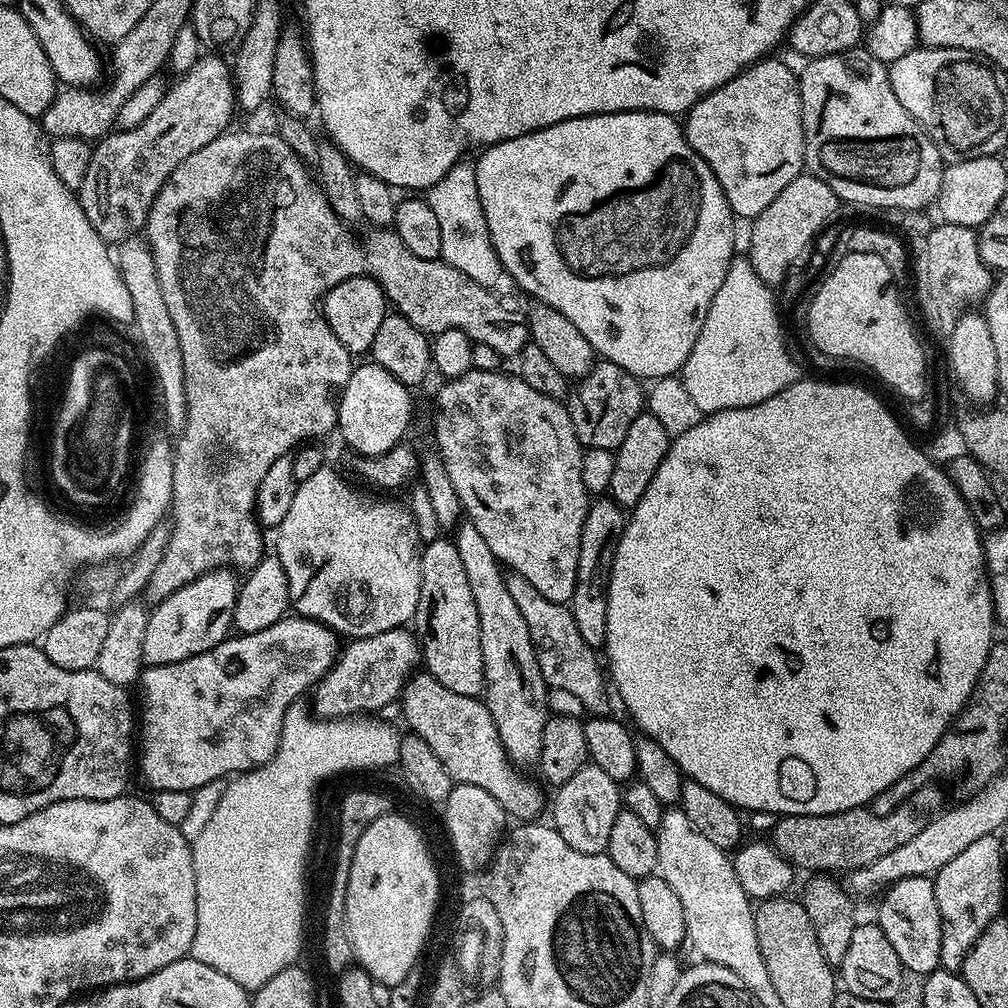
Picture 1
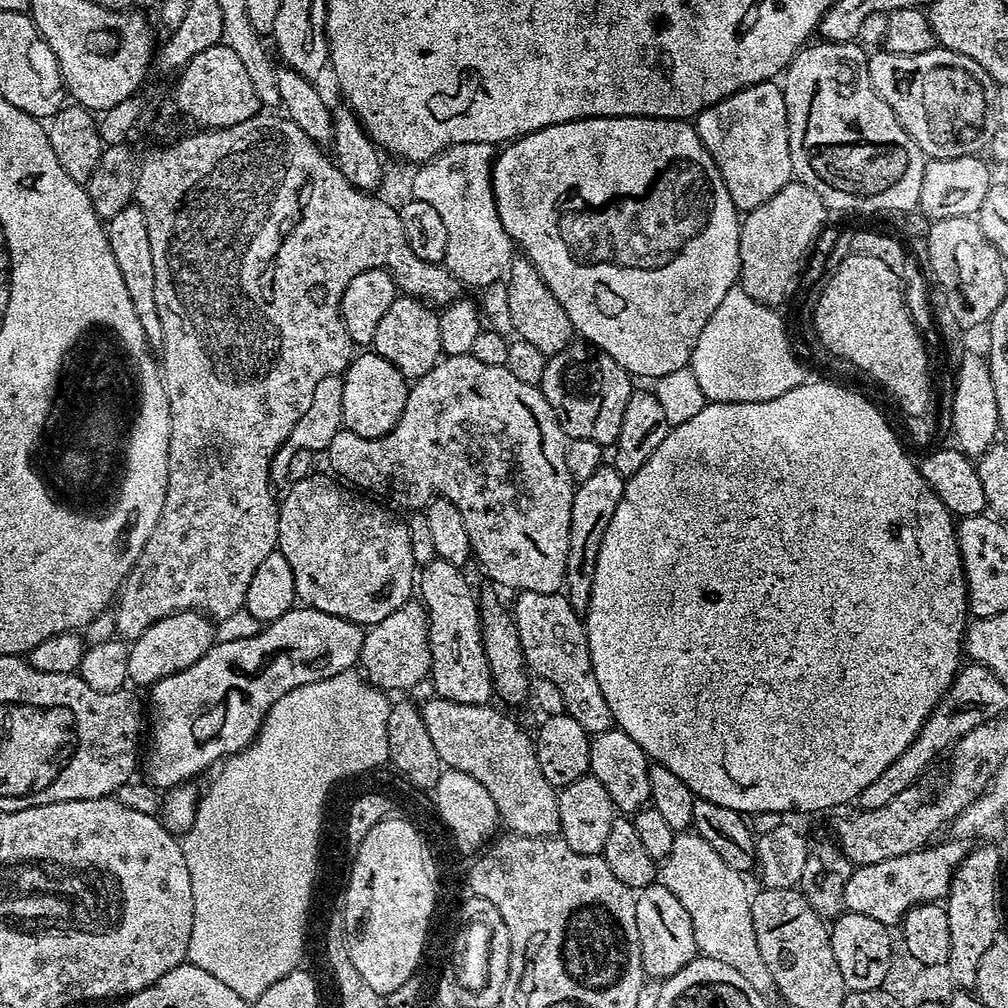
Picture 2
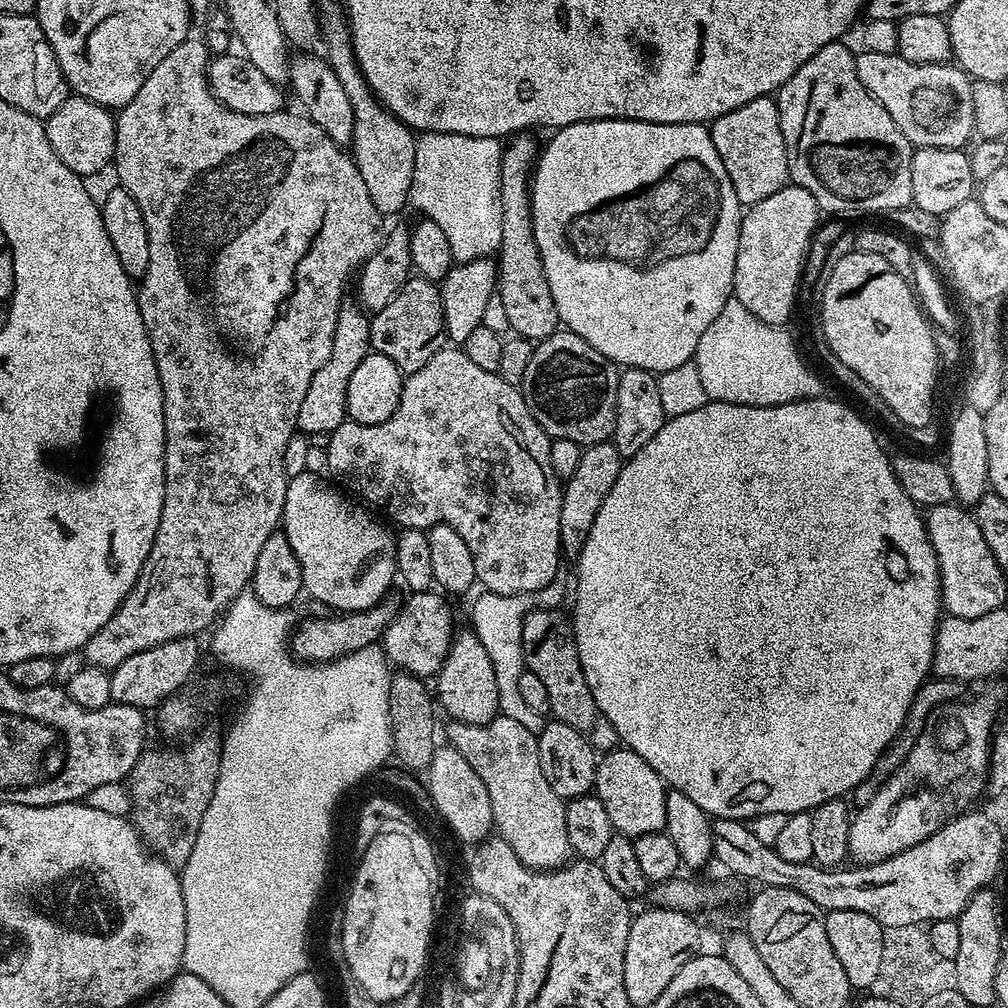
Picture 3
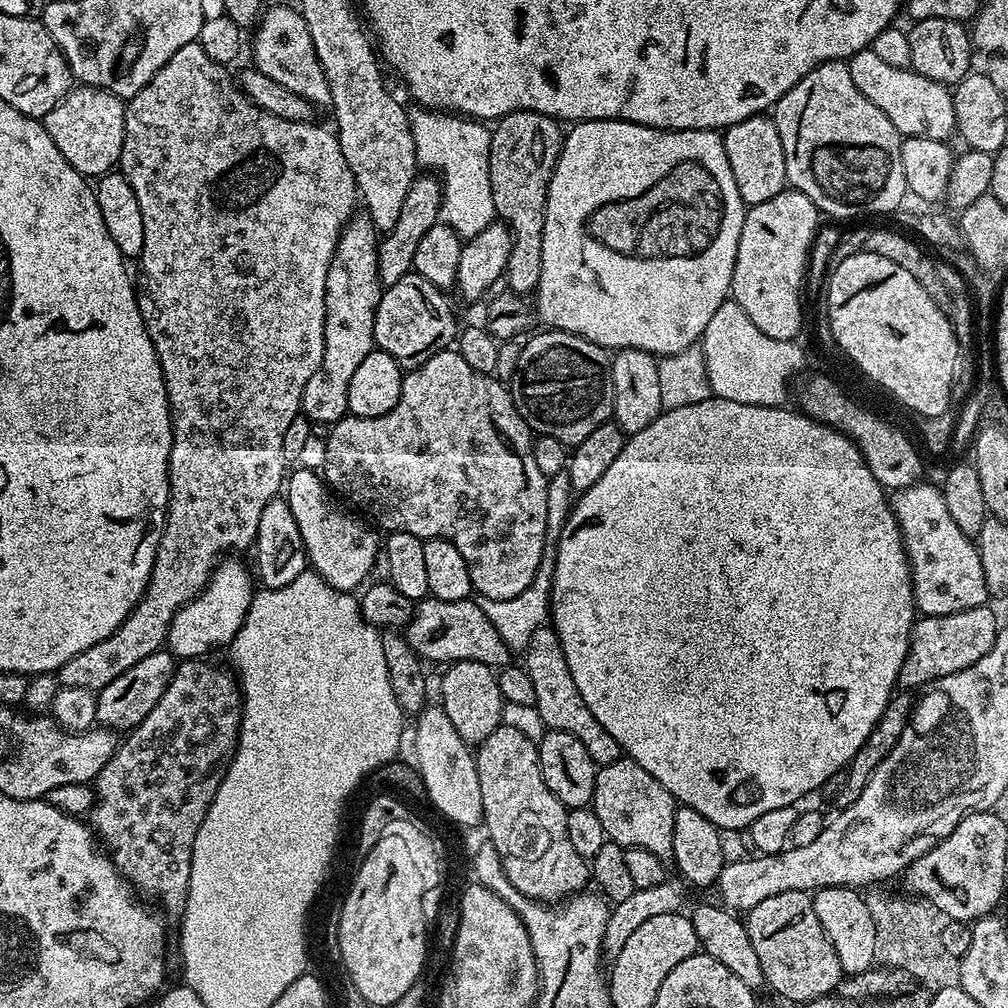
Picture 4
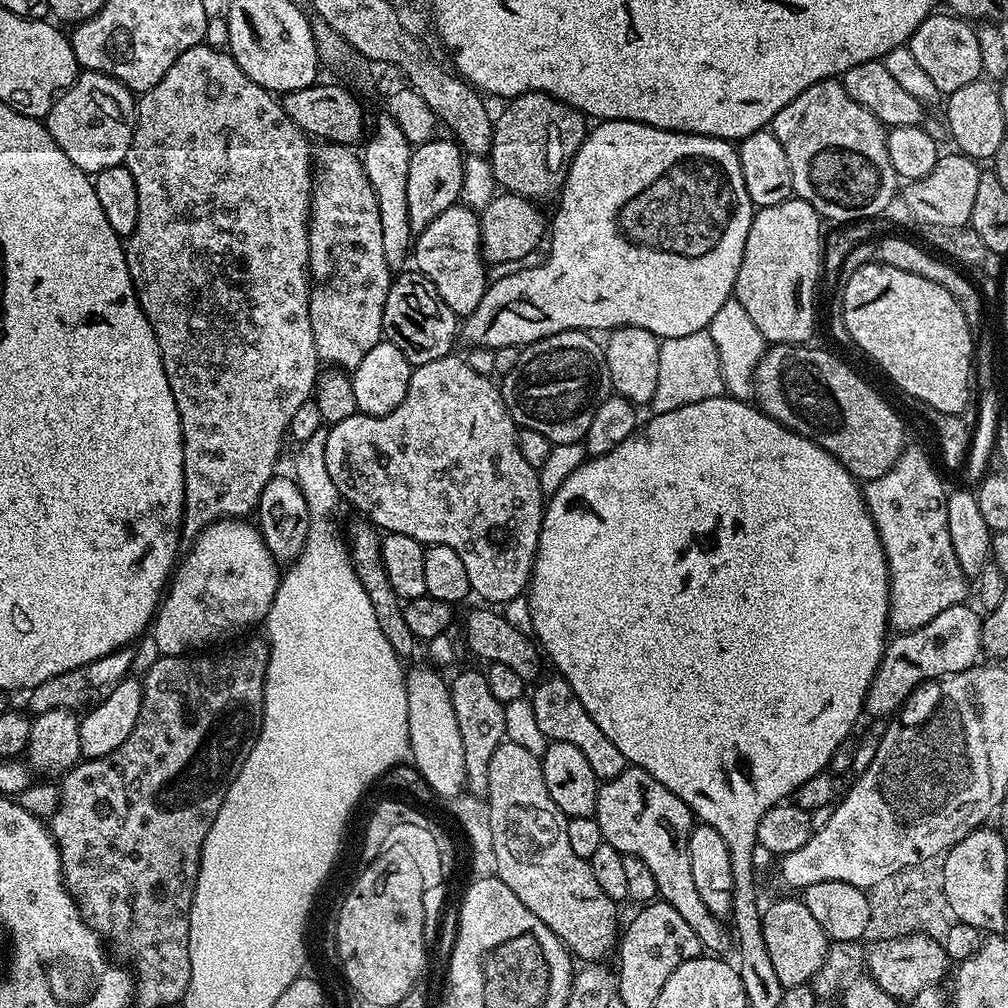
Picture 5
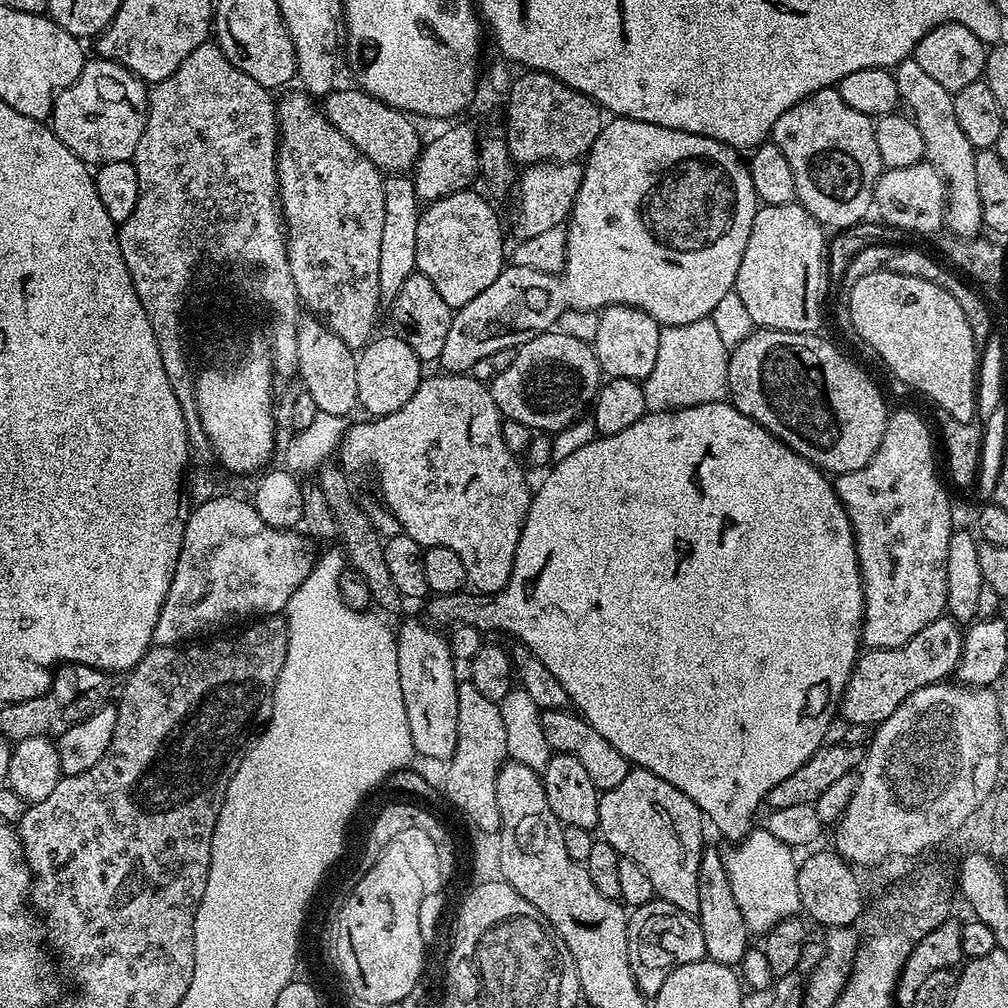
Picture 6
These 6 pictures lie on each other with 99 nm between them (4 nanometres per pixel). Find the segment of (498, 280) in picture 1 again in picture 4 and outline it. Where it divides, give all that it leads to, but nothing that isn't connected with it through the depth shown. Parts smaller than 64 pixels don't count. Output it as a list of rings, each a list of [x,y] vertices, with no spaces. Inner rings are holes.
[[[419,106],[408,111],[410,132],[414,139],[414,150],[417,165],[424,170],[436,173],[441,182],[440,217],[443,223],[468,239],[481,233],[486,226],[495,221],[493,191],[490,189],[490,142],[492,133],[487,125],[458,114],[443,112],[437,109],[426,109]]]

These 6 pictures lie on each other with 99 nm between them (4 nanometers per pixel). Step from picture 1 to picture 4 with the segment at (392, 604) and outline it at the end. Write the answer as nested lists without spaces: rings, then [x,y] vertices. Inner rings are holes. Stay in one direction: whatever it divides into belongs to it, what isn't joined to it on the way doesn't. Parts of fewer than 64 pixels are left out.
[[[300,468],[293,476],[291,473],[286,480],[286,499],[294,520],[298,522],[298,530],[302,530],[302,542],[311,571],[317,572],[339,592],[355,593],[356,587],[369,579],[367,576],[371,574],[376,560],[378,564],[378,557],[382,552],[378,536],[376,540],[375,534],[359,520],[361,517],[333,495],[319,471],[311,472],[308,468]]]

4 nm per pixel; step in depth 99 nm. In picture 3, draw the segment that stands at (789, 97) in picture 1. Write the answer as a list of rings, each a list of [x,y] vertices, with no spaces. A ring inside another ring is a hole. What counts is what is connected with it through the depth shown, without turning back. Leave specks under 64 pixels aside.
[[[772,96],[754,98],[754,102],[746,102],[746,106],[738,106],[738,110],[722,114],[717,120],[711,121],[710,131],[714,150],[718,150],[722,166],[726,166],[730,186],[734,186],[734,194],[741,205],[751,206],[762,202],[762,198],[778,194],[778,190],[789,183],[780,111]]]

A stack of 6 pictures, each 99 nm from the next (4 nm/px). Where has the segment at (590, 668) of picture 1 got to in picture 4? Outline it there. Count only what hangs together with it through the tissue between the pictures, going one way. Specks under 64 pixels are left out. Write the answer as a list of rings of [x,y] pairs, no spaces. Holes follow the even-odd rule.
[[[543,626],[535,630],[529,640],[526,655],[528,657],[522,660],[522,667],[534,684],[534,707],[541,716],[545,729],[574,734],[574,738],[578,738],[578,742],[586,746],[590,758],[598,766],[621,759],[622,753],[618,742],[614,742],[614,737],[602,727],[598,718],[594,718],[594,714],[590,714],[586,702],[582,702],[582,694],[578,694],[578,685],[574,683],[574,677],[570,674],[570,666],[564,657],[562,642],[555,628]]]

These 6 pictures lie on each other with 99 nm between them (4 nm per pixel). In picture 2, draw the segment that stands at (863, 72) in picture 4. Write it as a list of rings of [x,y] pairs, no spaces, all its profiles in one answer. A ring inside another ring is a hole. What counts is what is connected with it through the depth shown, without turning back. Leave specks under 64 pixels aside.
[[[939,46],[926,50],[926,54],[894,54],[876,50],[869,55],[868,73],[870,82],[874,82],[874,90],[878,90],[886,106],[894,110],[898,122],[902,122],[906,134],[918,142],[925,157],[937,160],[975,156],[981,151],[979,148],[985,147],[990,136],[990,96],[984,93],[984,84],[980,81],[981,69],[970,58]]]

